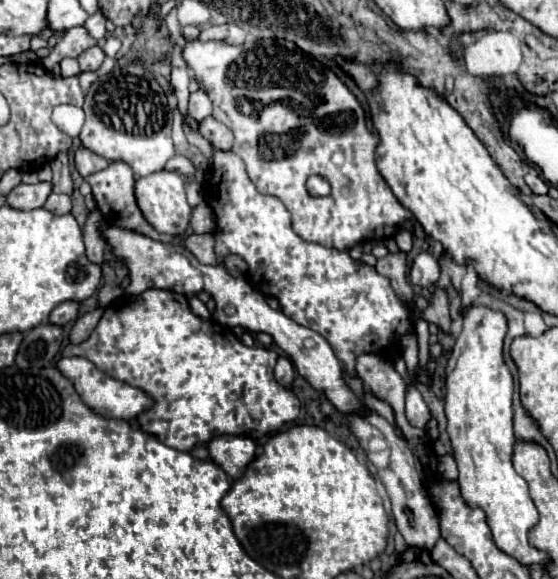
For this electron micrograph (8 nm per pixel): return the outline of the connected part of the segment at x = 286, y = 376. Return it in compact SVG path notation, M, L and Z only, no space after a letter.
M277 357L277 365L275 365L275 379L285 385L291 387L293 385L293 377L295 377L295 369L291 365L291 361L287 357Z

